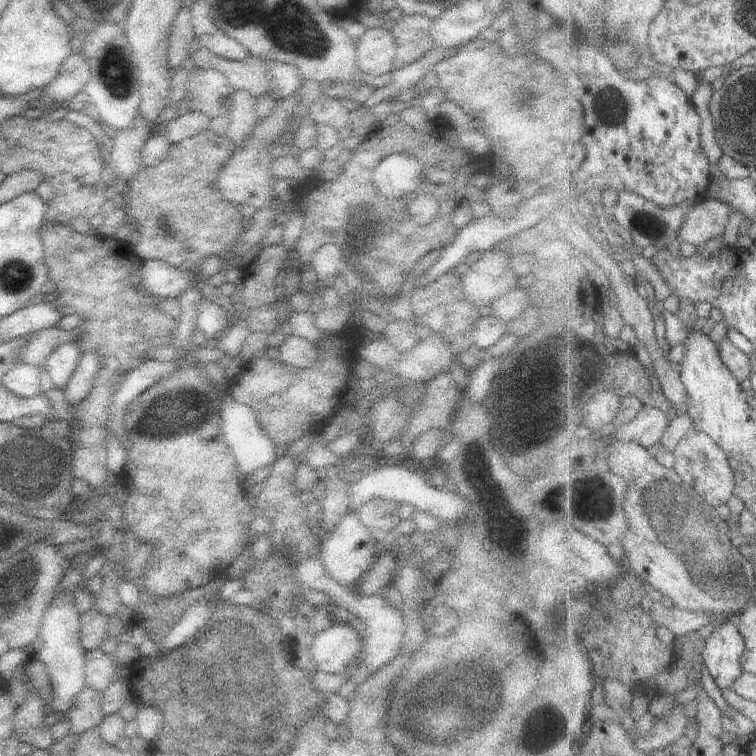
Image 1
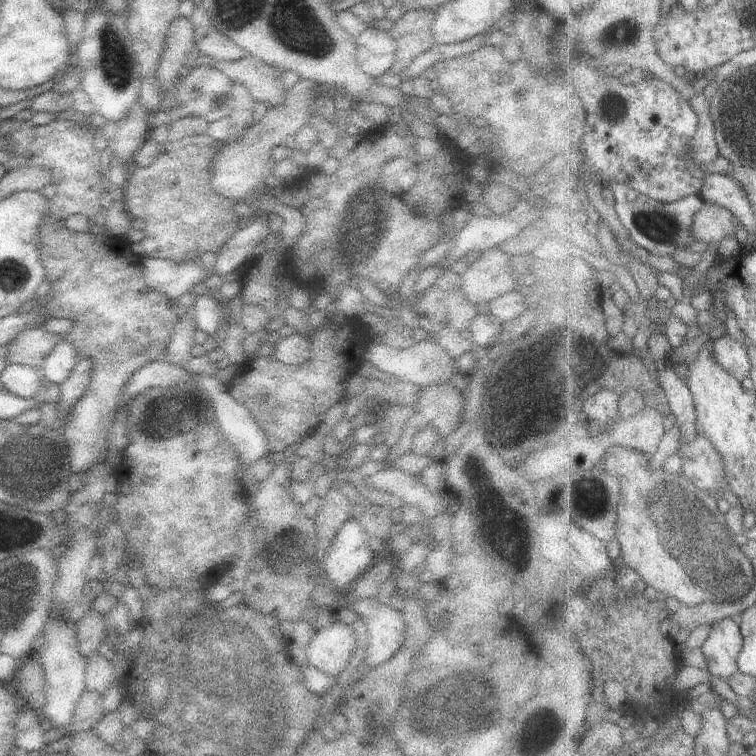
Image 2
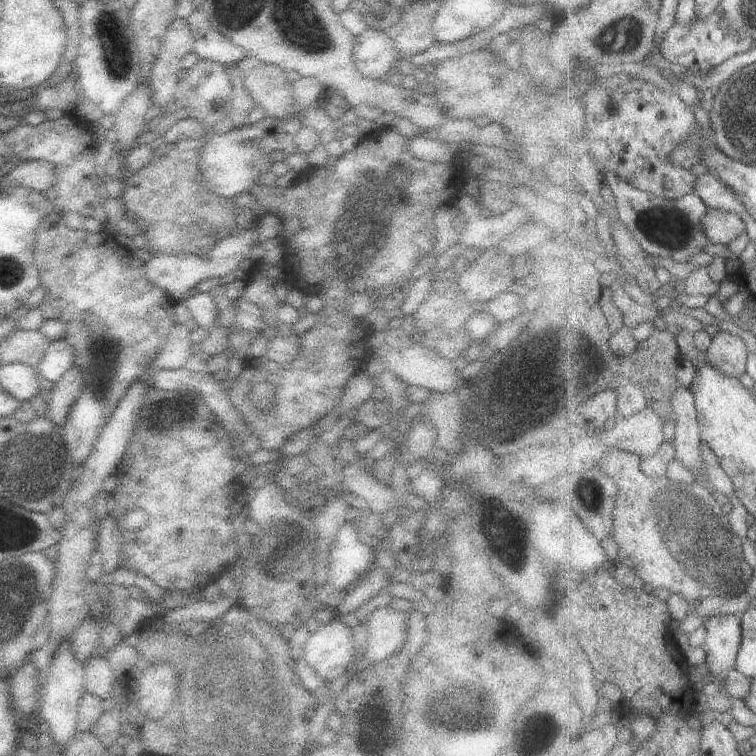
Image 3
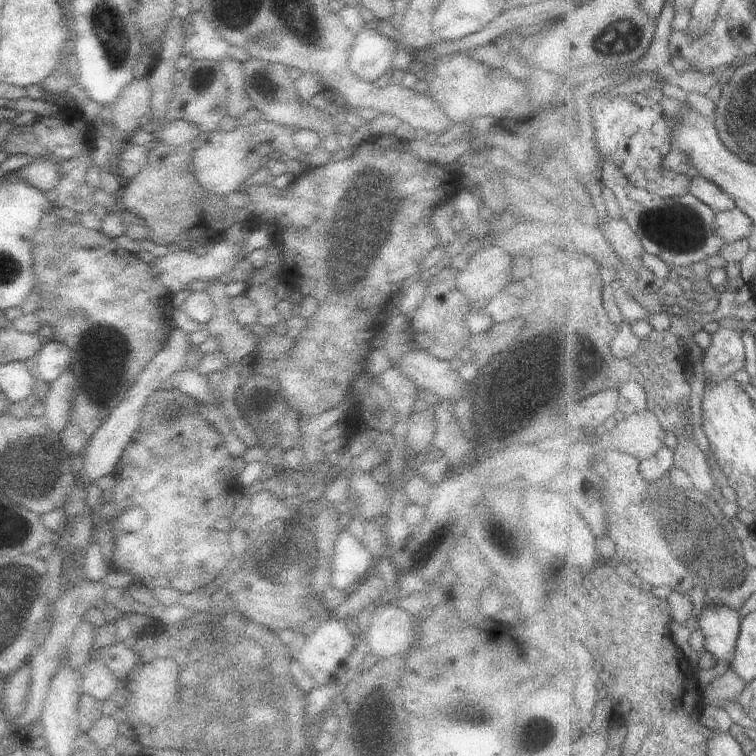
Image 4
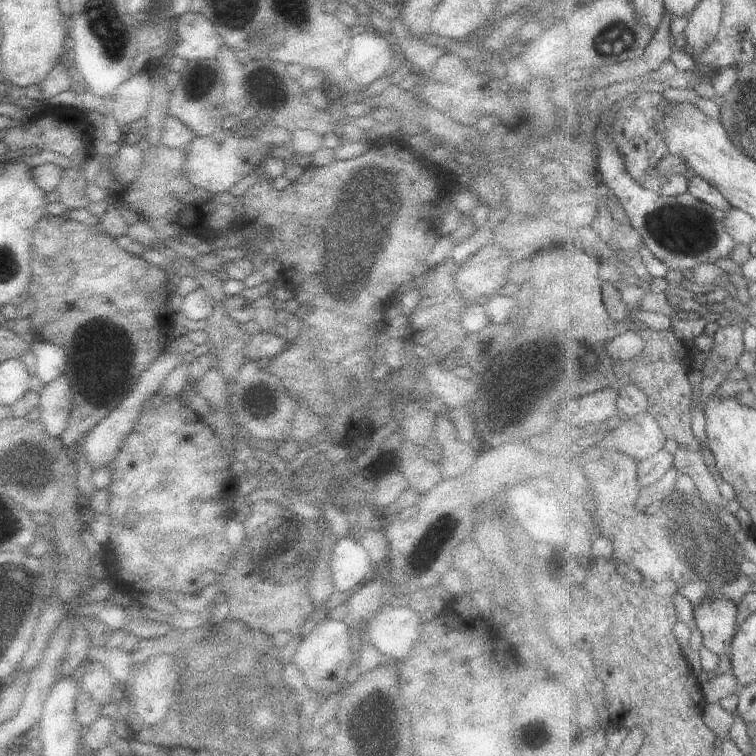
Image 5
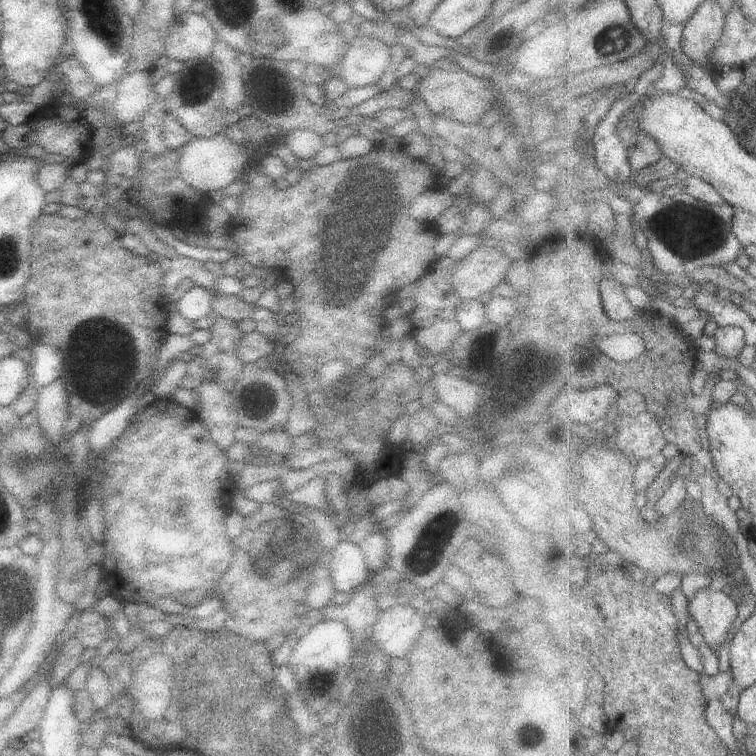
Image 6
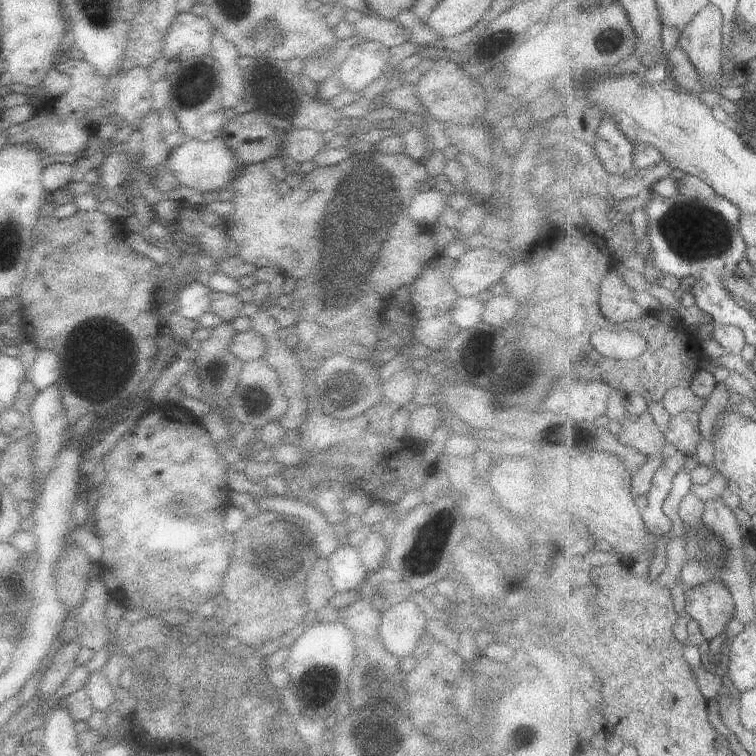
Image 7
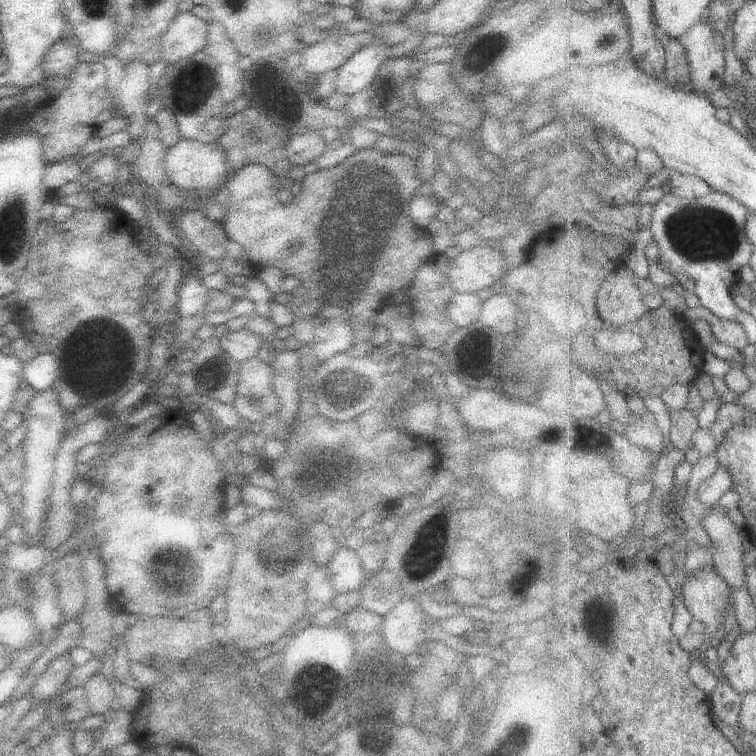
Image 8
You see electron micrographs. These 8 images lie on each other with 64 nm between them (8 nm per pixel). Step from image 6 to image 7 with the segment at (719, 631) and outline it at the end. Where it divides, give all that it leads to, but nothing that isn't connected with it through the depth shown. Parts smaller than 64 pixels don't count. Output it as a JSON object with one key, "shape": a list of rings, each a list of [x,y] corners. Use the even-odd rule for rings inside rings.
{"shape":[[[716,571],[707,580],[685,589],[685,610],[699,624],[700,632],[712,642],[734,617],[735,601]]]}

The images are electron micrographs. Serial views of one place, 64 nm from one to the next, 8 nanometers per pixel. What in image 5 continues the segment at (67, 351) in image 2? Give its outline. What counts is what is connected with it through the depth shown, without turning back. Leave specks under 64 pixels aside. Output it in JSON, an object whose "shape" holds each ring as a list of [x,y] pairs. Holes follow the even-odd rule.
{"shape":[[[37,339],[32,342],[30,348],[34,354],[31,372],[41,380],[41,384],[49,384],[58,376],[63,375],[67,357],[60,346]]]}

